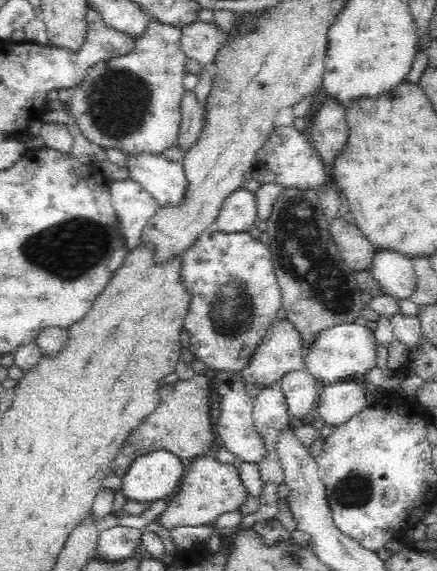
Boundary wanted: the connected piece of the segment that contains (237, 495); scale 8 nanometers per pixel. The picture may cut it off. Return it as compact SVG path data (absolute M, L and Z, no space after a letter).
M212 454L194 457L187 463L187 469L177 492L168 501L166 509L160 514L159 522L164 528L177 526L206 526L214 524L220 514L232 512L236 515L238 508L246 502L249 495L242 484L239 469L233 464L220 463Z

